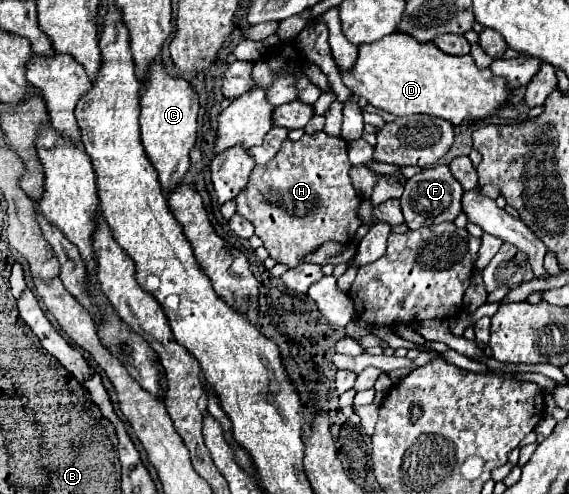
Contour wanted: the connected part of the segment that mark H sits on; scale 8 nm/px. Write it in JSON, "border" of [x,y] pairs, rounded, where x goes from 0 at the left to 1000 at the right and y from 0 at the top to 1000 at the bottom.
{"border":[[[573,267],[559,271],[534,271],[524,287],[499,283],[489,312],[464,336],[450,336],[439,352],[439,364],[432,381],[415,397],[418,433],[439,445],[450,462],[450,478],[460,482],[464,502],[475,510],[475,518],[485,530],[503,534],[506,543],[517,543],[531,530],[538,514],[555,506],[576,486],[591,490],[615,490],[633,457],[633,441],[626,437],[626,425],[636,409],[636,401],[622,389],[615,372],[615,348],[619,332],[612,324],[608,308],[608,283],[576,275]]]}

